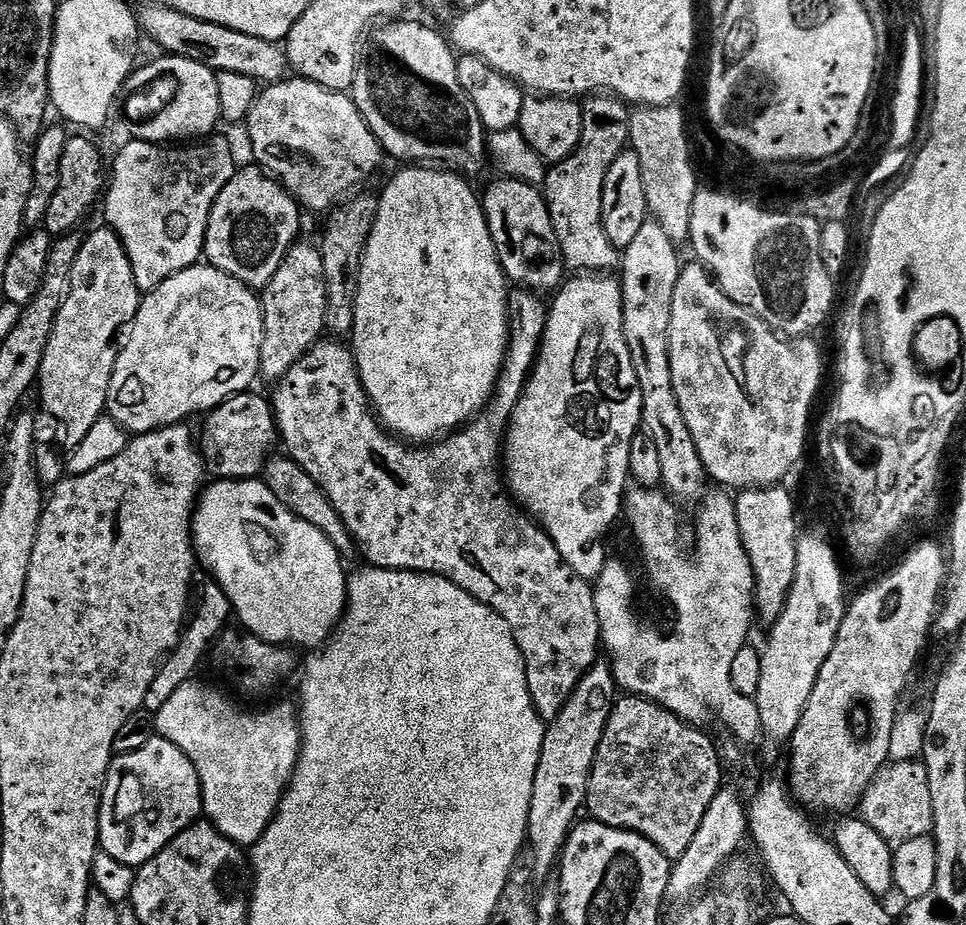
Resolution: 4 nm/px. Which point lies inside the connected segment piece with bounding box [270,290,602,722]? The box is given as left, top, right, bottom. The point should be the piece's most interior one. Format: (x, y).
(444, 509)

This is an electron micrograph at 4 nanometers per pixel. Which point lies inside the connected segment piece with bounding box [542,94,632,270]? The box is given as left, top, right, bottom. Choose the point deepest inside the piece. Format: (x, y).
(573, 187)

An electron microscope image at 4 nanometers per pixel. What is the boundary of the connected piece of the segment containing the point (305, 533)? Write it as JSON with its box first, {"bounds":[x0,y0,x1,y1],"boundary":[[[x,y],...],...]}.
{"bounds":[192,479,350,650],"boundary":[[[217,479],[212,483],[216,484],[209,483],[199,493],[193,511],[192,543],[197,561],[212,571],[211,579],[220,585],[226,598],[230,598],[235,619],[240,619],[245,624],[241,625],[251,635],[268,644],[307,650],[316,650],[327,644],[348,603],[350,576],[344,573],[345,557],[341,556],[334,542],[322,534],[322,530],[286,510],[286,506],[274,498],[263,479]]]}

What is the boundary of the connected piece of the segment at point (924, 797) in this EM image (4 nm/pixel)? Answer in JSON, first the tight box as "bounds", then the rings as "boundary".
{"bounds":[858,758,932,842],"boundary":[[[909,758],[889,763],[860,799],[858,816],[890,842],[929,835],[932,831],[932,798],[926,766],[919,759]]]}

